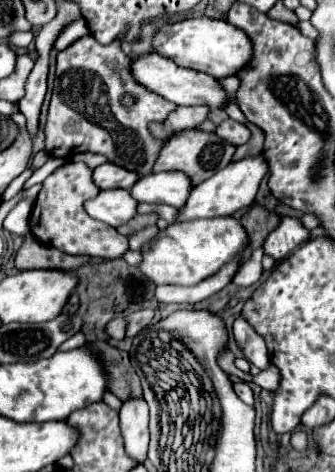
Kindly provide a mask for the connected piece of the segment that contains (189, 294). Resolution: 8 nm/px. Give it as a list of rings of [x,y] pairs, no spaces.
[[[238,260],[232,262],[232,266],[224,266],[224,270],[220,270],[220,274],[216,274],[216,278],[206,278],[204,282],[196,284],[196,286],[158,286],[156,288],[156,300],[158,302],[174,302],[174,304],[194,304],[194,302],[202,302],[208,296],[220,292],[236,274],[238,270]]]

